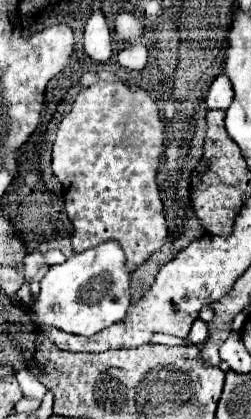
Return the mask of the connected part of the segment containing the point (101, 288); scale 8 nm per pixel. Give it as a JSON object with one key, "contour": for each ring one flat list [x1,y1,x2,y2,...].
{"contour":[[102,243,84,253,72,255,62,265,54,265,40,281,40,293,30,307,36,325,56,327,72,335,96,335,104,327,122,321,130,305,130,273,124,263,124,251,118,243]]}

